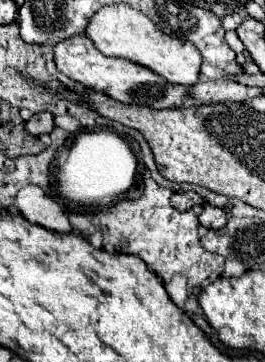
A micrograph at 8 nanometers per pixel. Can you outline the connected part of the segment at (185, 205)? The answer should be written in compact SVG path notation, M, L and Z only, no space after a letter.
M177 192L177 194L173 194L173 198L171 198L171 206L173 208L177 208L177 210L189 210L189 208L193 208L193 206L203 206L205 204L205 200L197 194L197 192Z

